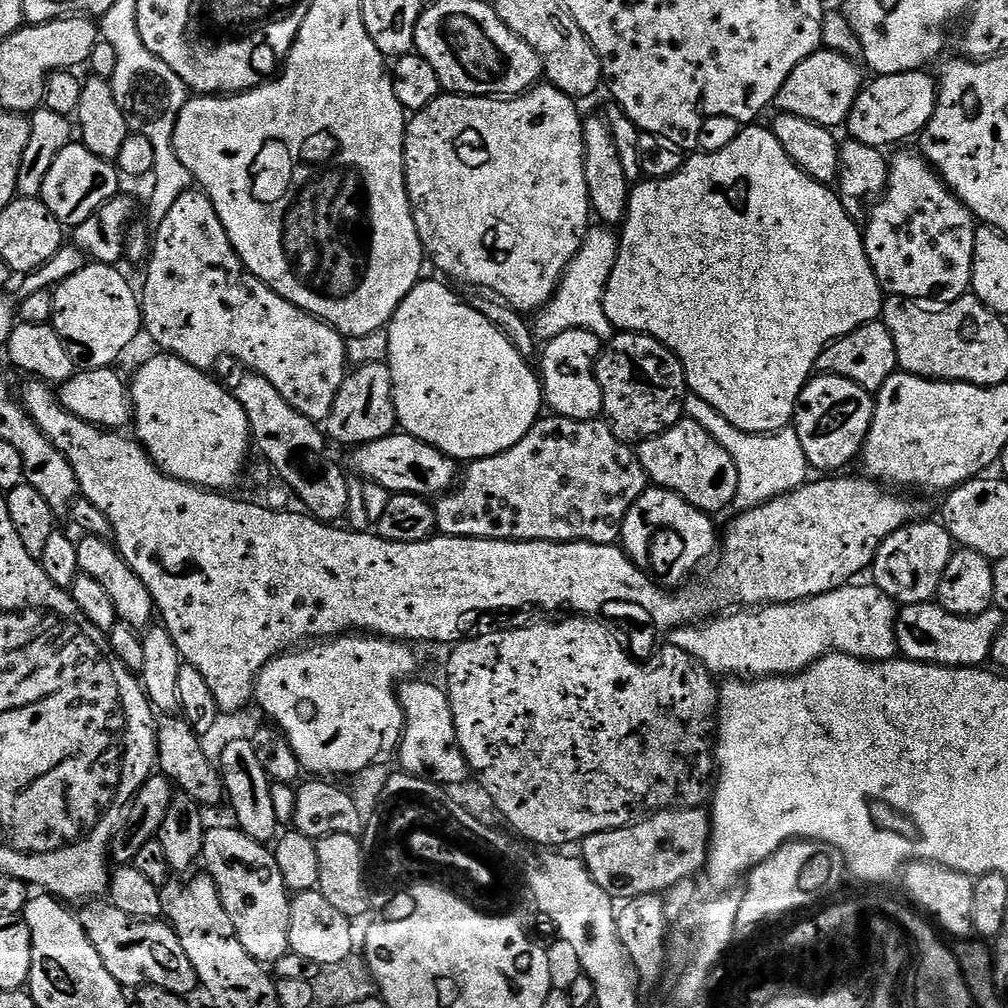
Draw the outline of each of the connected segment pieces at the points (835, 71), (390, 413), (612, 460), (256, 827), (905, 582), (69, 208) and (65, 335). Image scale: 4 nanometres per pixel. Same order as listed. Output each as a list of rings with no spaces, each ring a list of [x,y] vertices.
[[[818,50],[814,54],[810,54],[802,62],[798,62],[798,66],[794,66],[790,78],[786,78],[782,90],[776,95],[775,107],[780,107],[779,111],[785,116],[806,118],[823,128],[836,130],[839,129],[839,124],[840,127],[847,125],[848,115],[862,87],[862,79],[860,80],[860,72],[856,69],[856,63],[857,61],[853,57],[844,56],[841,52]]]
[[[387,363],[353,367],[347,373],[334,398],[334,406],[326,421],[329,441],[359,446],[393,435],[397,431],[396,407],[392,397],[392,375]]]
[[[555,414],[545,415],[537,420],[536,425],[526,434],[526,438],[522,438],[522,442],[518,442],[510,450],[506,450],[502,454],[494,454],[490,458],[473,460],[465,468],[468,469],[465,472],[463,469],[455,487],[443,493],[435,501],[436,532],[441,536],[457,536],[471,540],[541,540],[559,544],[573,544],[581,540],[591,544],[616,544],[620,535],[620,525],[624,523],[624,515],[634,506],[634,502],[638,502],[638,498],[650,484],[648,476],[636,461],[635,451],[623,440],[614,438],[610,426],[603,419],[571,420]]]
[[[251,739],[232,740],[221,750],[218,773],[223,781],[227,803],[232,803],[232,812],[236,815],[235,827],[257,840],[259,844],[267,845],[275,841],[278,836],[278,821],[274,814],[274,802],[270,802],[272,784],[266,770],[262,770],[261,764],[258,763],[258,754],[254,754]]]
[[[922,520],[906,524],[886,537],[870,569],[871,579],[876,587],[900,606],[927,604],[936,596],[942,574],[946,574],[946,566],[954,551],[952,535],[947,532],[943,523],[931,524],[928,520]]]
[[[83,143],[68,144],[54,158],[54,166],[50,166],[50,174],[46,174],[46,182],[42,186],[40,196],[44,205],[58,218],[58,222],[68,230],[78,227],[90,214],[94,214],[110,198],[121,191],[122,177],[113,161],[98,158]]]
[[[85,263],[78,274],[66,278],[52,292],[54,314],[52,329],[62,338],[72,359],[84,368],[106,368],[115,365],[116,359],[142,332],[142,304],[138,292],[128,285],[119,267],[111,264]]]

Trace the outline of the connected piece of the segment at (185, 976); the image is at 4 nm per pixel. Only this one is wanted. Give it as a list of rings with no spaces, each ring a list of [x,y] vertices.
[[[111,902],[95,904],[81,907],[84,909],[78,912],[78,919],[94,950],[98,950],[98,958],[102,958],[106,970],[114,974],[119,984],[128,990],[153,984],[183,997],[187,997],[188,992],[197,991],[194,966],[190,966],[190,958],[186,958],[182,942],[178,942],[176,931],[167,923],[160,920],[139,920],[118,910]]]

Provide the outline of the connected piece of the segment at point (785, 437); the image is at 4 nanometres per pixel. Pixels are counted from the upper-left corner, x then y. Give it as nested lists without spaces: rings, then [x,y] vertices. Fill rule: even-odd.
[[[689,395],[684,401],[684,416],[698,422],[698,426],[702,426],[702,430],[706,430],[706,434],[710,434],[722,446],[722,450],[734,458],[734,466],[738,470],[738,490],[731,507],[736,508],[737,513],[754,510],[809,483],[810,465],[806,453],[802,451],[802,442],[798,442],[795,427],[789,426],[774,432],[736,428],[726,418],[722,418],[714,406],[694,395]]]

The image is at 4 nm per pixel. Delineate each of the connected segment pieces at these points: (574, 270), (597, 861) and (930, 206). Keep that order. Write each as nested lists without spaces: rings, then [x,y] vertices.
[[[589,227],[578,254],[568,263],[568,268],[564,271],[564,276],[560,279],[552,300],[545,304],[535,317],[534,331],[541,341],[547,342],[558,334],[566,334],[566,330],[579,328],[593,332],[602,342],[612,339],[614,329],[606,318],[604,287],[608,285],[608,279],[614,270],[614,262],[619,249],[620,242],[617,233],[611,227]]]
[[[656,810],[645,820],[629,823],[622,828],[610,828],[607,832],[599,832],[593,836],[585,836],[582,841],[584,853],[582,859],[588,873],[606,890],[608,895],[627,902],[635,896],[654,896],[664,894],[667,888],[688,880],[706,862],[706,849],[710,835],[710,816],[704,810]]]
[[[919,151],[900,152],[896,157],[893,155],[888,162],[888,186],[884,189],[884,195],[871,205],[862,228],[866,258],[870,258],[880,291],[888,296],[902,296],[917,302],[940,300],[936,302],[941,305],[952,304],[958,298],[969,295],[977,227],[976,217],[944,185],[936,169]]]

